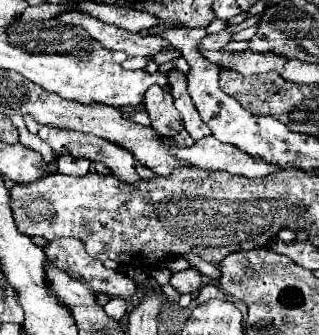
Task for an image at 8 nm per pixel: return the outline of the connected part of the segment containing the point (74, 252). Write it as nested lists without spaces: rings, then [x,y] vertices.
[[[59,237],[59,239],[51,239],[51,243],[45,241],[45,255],[47,255],[47,261],[65,271],[67,275],[71,277],[77,277],[77,279],[85,279],[85,283],[95,291],[95,293],[105,293],[109,297],[129,297],[137,291],[137,285],[123,273],[115,271],[115,269],[105,269],[103,263],[91,259],[83,247],[83,241],[75,239],[75,237]]]

